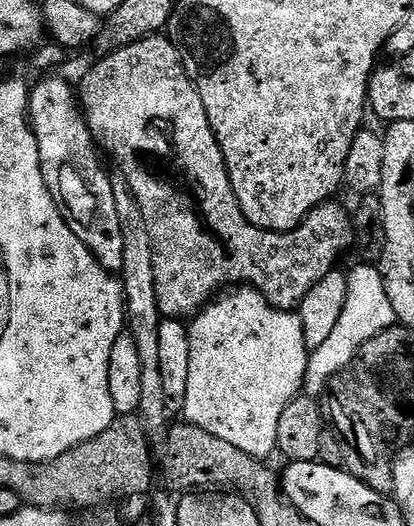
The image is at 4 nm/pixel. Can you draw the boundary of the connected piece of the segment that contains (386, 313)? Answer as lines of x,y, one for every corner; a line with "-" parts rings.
358,262
356,266
354,271
348,272
347,302
343,304
339,322
335,325
334,331
327,336
327,341
323,341
323,345
312,348
309,352
303,391
310,399
320,400
326,394
333,376
350,363
357,350
367,341
371,341
371,337
394,326
397,318
395,309
391,309
391,297
387,297
380,266
363,262

